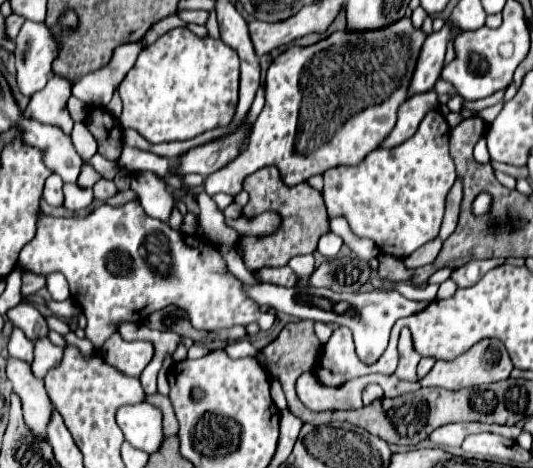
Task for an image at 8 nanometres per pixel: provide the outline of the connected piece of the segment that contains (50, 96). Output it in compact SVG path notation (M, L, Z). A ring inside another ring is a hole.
M54 75L44 89L32 95L30 105L26 107L26 113L38 121L44 123L54 123L58 125L64 133L72 131L72 117L66 109L66 101L70 99L70 89L72 81L66 81L66 77Z

